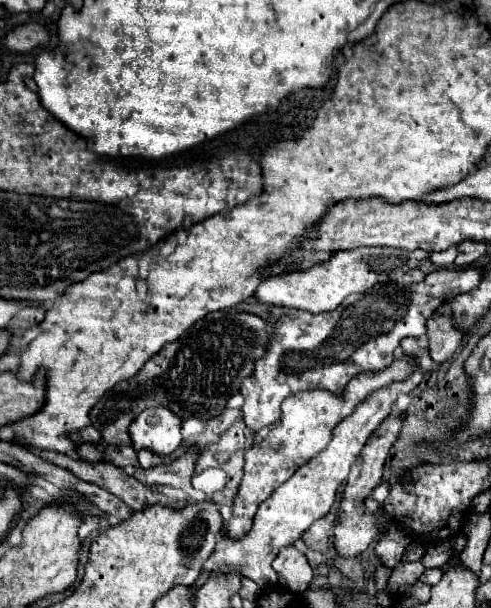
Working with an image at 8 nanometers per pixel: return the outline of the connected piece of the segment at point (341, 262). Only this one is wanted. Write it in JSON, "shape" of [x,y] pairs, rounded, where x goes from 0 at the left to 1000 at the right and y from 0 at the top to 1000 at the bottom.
{"shape":[[[721,410],[721,416],[680,416],[664,436],[640,436],[640,442],[627,446],[599,446],[538,459],[521,475],[521,488],[534,498],[587,508],[619,508],[631,515],[676,512],[713,482],[741,482],[770,465],[798,462],[802,452],[835,449],[868,423],[872,416],[859,410],[847,410],[843,416],[819,416],[819,410]]]}

